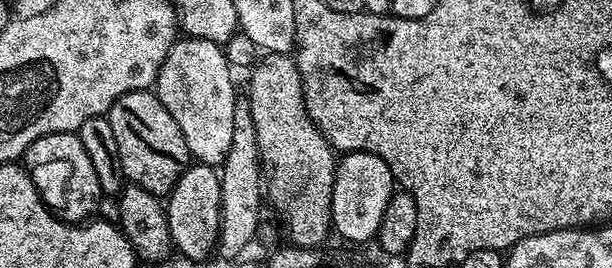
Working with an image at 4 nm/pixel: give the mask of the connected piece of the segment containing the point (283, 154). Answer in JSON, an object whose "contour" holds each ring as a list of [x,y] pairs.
{"contour":[[[266,53],[265,58],[257,67],[253,70],[253,75],[249,78],[249,91],[247,91],[247,97],[249,99],[249,107],[251,108],[251,120],[255,120],[255,136],[257,137],[257,143],[261,149],[261,161],[269,170],[273,173],[273,179],[268,179],[267,182],[267,198],[273,201],[273,206],[279,213],[285,214],[285,230],[289,233],[288,241],[295,246],[304,246],[306,248],[317,248],[322,244],[328,234],[331,234],[331,223],[333,220],[333,213],[329,205],[331,204],[331,194],[333,192],[333,181],[337,175],[337,163],[339,161],[338,155],[335,153],[332,146],[329,145],[324,136],[321,134],[321,129],[313,123],[311,116],[307,112],[305,107],[305,84],[301,77],[301,70],[297,66],[296,61],[289,54],[270,54]]]}

